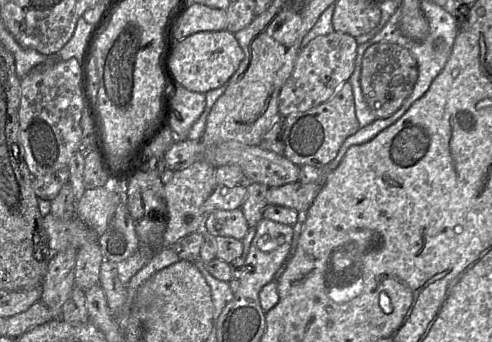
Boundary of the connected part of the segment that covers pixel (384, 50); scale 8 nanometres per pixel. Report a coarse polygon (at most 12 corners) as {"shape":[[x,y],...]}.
{"shape":[[370,46],[360,84],[378,119],[393,115],[418,79],[415,58]]}

